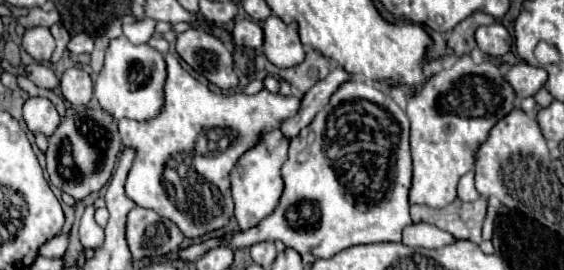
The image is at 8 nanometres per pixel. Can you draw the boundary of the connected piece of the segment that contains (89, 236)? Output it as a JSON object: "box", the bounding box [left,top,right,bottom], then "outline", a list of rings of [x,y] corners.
{"box":[79,205,105,249],"outline":[[[89,205],[83,219],[81,219],[81,227],[79,227],[79,233],[81,233],[81,245],[83,249],[97,249],[101,247],[101,243],[105,241],[105,233],[103,233],[103,227],[99,227],[93,219],[93,213],[95,213],[95,207]]]}

